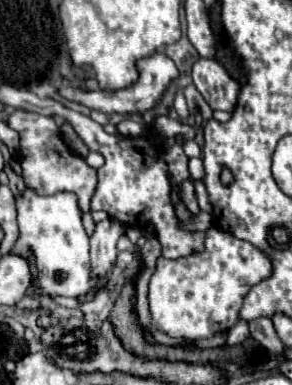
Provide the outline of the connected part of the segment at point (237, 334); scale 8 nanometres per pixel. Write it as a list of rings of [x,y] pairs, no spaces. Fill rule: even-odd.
[[[239,320],[227,334],[227,344],[243,344],[249,336],[249,324],[245,320]]]

